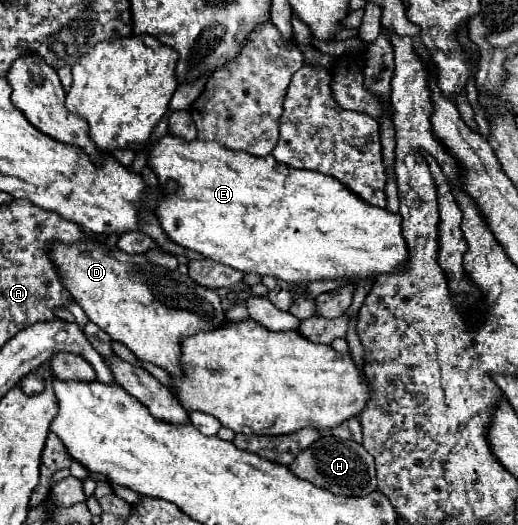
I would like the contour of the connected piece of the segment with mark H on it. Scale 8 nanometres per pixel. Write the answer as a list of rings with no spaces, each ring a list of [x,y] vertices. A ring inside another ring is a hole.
[[[325,435],[319,441],[315,441],[309,449],[301,451],[297,459],[289,465],[289,469],[305,481],[311,481],[317,487],[329,489],[337,495],[355,495],[363,497],[375,491],[377,479],[375,479],[375,463],[373,457],[365,451],[363,445],[355,441],[345,441],[335,435]]]

